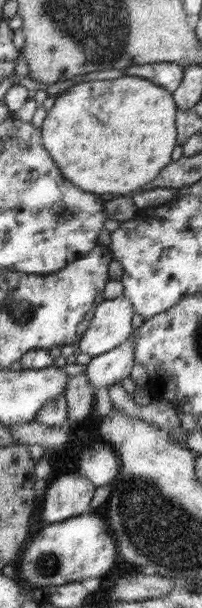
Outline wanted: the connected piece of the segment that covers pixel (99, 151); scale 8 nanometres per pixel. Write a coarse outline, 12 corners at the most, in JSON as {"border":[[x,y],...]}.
{"border":[[76,83],[41,128],[58,168],[130,196],[172,162],[173,93]]}

